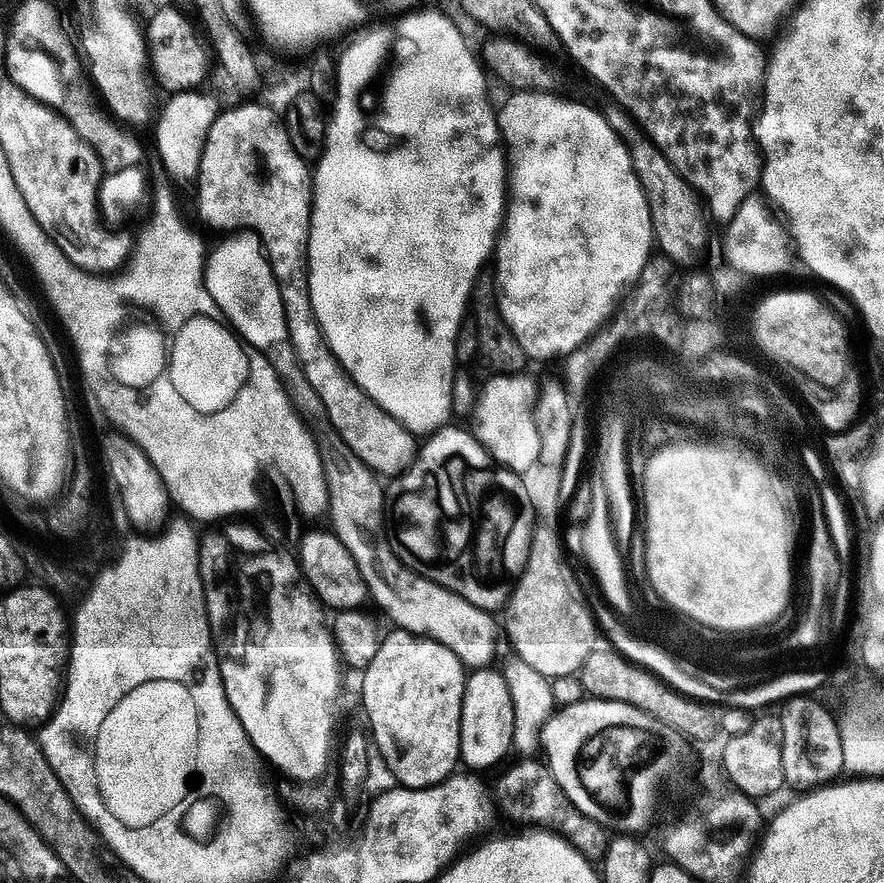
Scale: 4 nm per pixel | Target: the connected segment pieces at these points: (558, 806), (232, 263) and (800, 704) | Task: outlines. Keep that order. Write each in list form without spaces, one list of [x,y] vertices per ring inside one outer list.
[[[520,758],[517,764],[510,765],[497,778],[496,796],[494,792],[495,807],[497,804],[510,819],[521,820],[521,825],[539,826],[541,828],[547,828],[549,832],[557,832],[559,836],[563,836],[564,839],[570,841],[589,860],[593,862],[599,861],[603,857],[606,843],[606,835],[604,836],[605,825],[601,821],[582,814],[582,810],[578,810],[578,806],[574,806],[574,802],[570,802],[570,798],[566,798],[562,786],[558,786],[558,782],[550,774],[547,763],[541,762],[539,759],[537,759],[538,761],[532,759],[536,758]]]
[[[237,230],[225,235],[221,240],[224,241],[213,252],[211,249],[207,253],[204,266],[204,285],[210,290],[211,297],[214,298],[216,305],[220,307],[220,312],[223,313],[225,321],[235,328],[237,335],[240,336],[248,348],[256,348],[267,358],[280,377],[303,377],[304,371],[298,362],[292,339],[288,333],[286,310],[282,302],[280,287],[276,281],[272,263],[268,261],[264,251],[264,245],[260,242],[260,235],[257,232]]]
[[[807,695],[794,696],[783,702],[778,715],[782,722],[782,774],[792,790],[810,790],[839,777],[844,768],[842,728],[831,714]]]

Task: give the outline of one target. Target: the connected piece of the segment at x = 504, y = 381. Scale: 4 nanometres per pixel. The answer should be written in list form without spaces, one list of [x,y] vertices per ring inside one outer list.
[[[513,370],[489,375],[484,389],[479,389],[474,411],[476,439],[497,464],[517,474],[529,470],[539,458],[539,434],[535,426],[538,386],[536,390],[535,382],[524,374],[523,371]]]

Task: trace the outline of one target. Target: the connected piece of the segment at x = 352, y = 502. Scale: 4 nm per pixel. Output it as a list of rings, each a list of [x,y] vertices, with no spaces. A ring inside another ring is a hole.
[[[331,426],[319,433],[320,457],[324,462],[324,479],[328,485],[327,519],[332,519],[331,531],[350,550],[364,584],[368,587],[371,603],[376,603],[397,629],[413,632],[415,636],[427,636],[450,650],[461,664],[469,669],[491,665],[492,650],[498,624],[491,620],[485,609],[466,602],[458,594],[446,590],[441,584],[412,572],[392,552],[384,523],[384,488],[377,473],[367,468],[342,442]]]

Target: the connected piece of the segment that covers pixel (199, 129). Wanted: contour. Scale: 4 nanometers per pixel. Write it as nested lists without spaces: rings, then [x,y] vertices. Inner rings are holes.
[[[196,90],[175,92],[161,110],[159,109],[156,124],[156,148],[162,161],[161,167],[175,182],[195,181],[199,175],[201,152],[204,149],[206,134],[213,120],[220,113],[220,105],[210,96]]]

